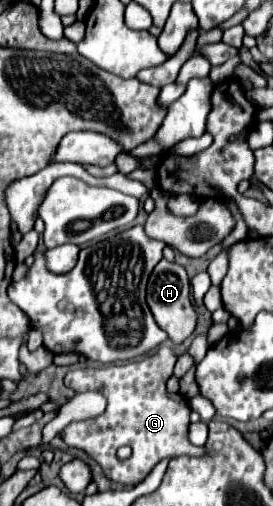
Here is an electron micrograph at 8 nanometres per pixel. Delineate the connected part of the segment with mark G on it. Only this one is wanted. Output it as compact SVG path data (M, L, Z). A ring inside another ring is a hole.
M162 344L158 350L144 356L142 360L132 360L132 362L124 362L124 364L110 364L110 366L100 366L100 368L80 366L80 368L70 370L68 378L66 378L68 388L72 388L74 392L100 392L108 400L108 406L96 418L88 418L88 420L82 420L82 422L70 422L60 432L66 446L84 450L92 460L96 460L100 464L102 472L108 480L114 480L114 482L120 482L120 484L126 484L126 486L140 484L150 474L150 470L164 458L204 456L206 448L194 446L188 440L188 424L190 424L190 420L188 420L188 416L190 416L188 400L182 394L172 394L172 392L166 390L166 382L172 376L176 360L178 360L178 354L176 354L174 346ZM120 446L132 448L132 456L128 460L120 460L116 456Z

